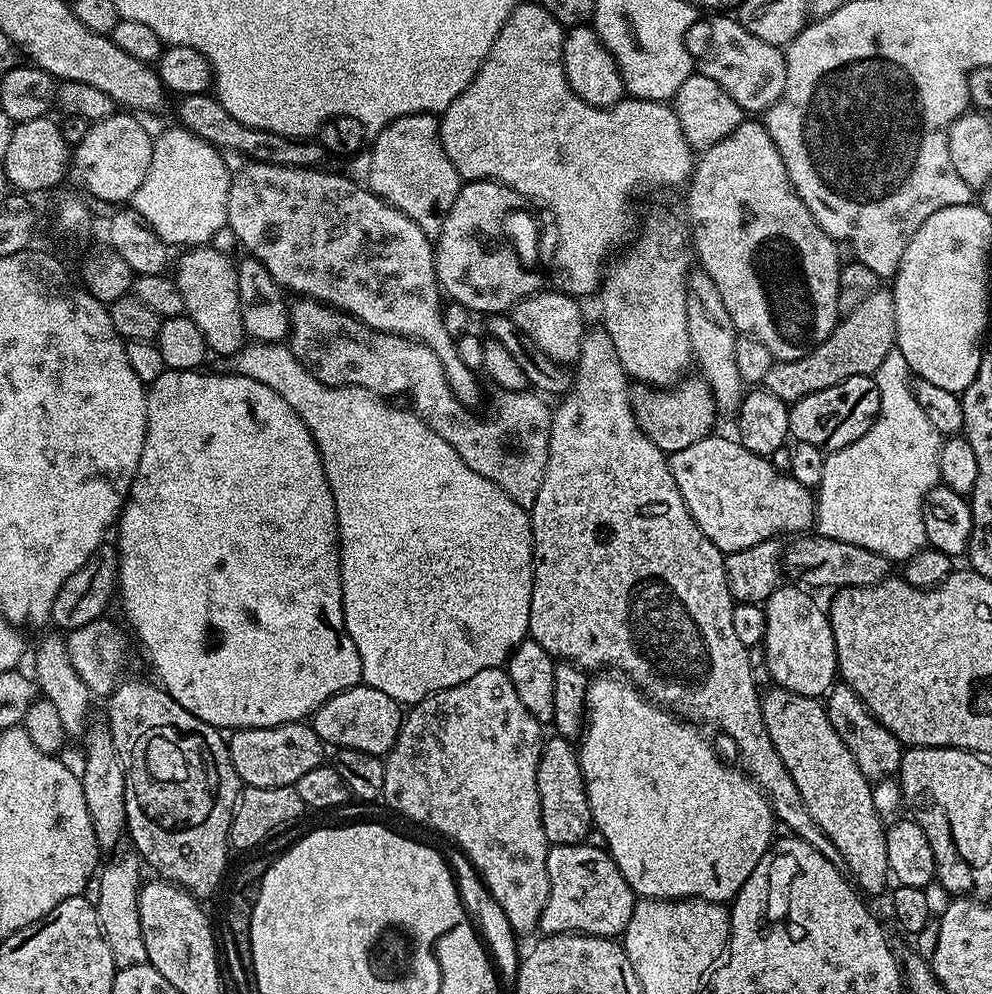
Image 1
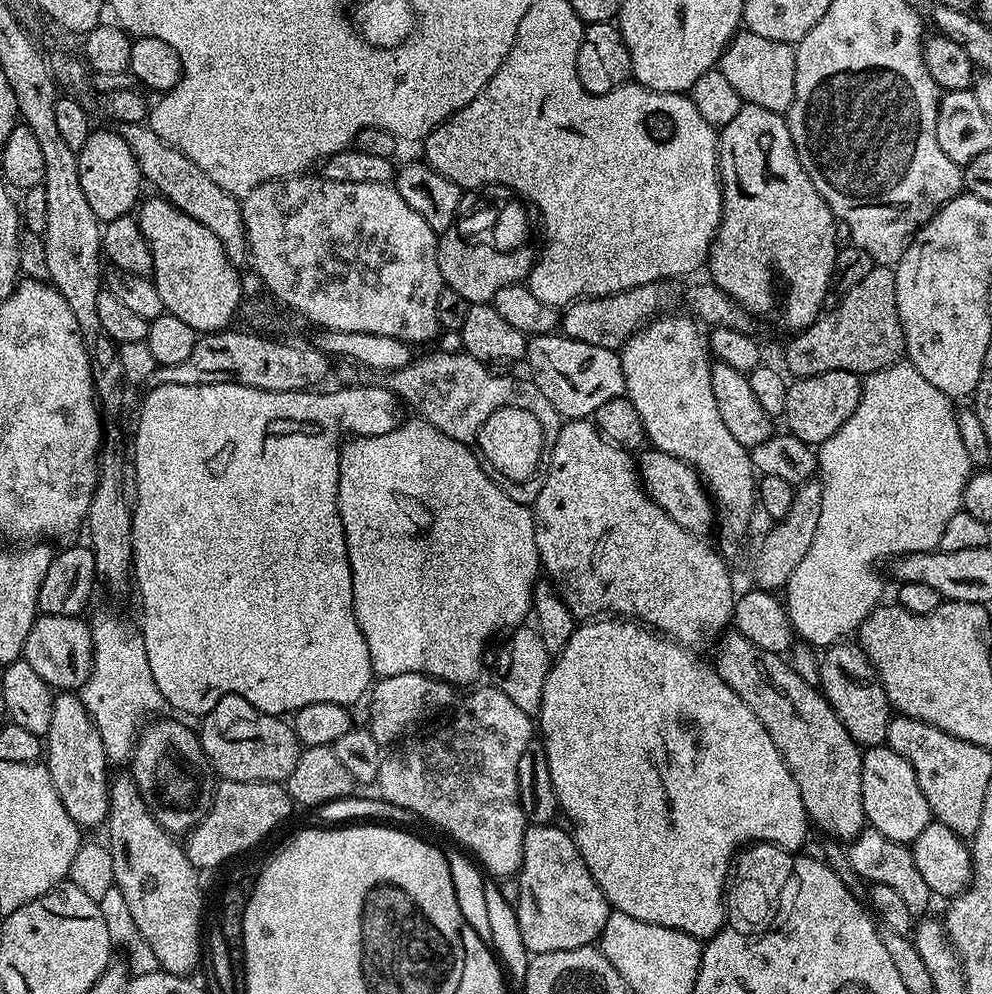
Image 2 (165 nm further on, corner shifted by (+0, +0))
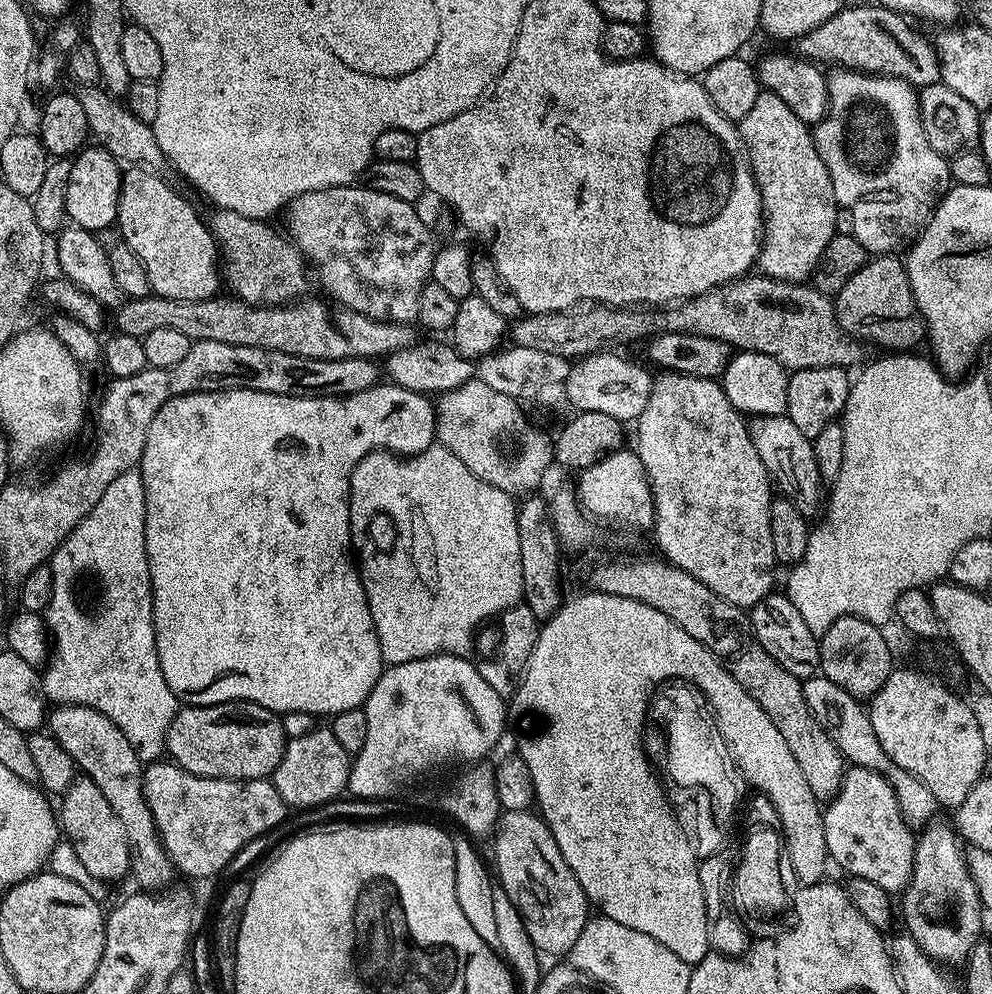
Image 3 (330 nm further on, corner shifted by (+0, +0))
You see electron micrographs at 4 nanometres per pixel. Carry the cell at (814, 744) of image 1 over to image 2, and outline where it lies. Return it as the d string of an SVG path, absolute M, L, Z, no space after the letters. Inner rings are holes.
M728 630L715 641L716 673L754 710L766 726L774 746L782 754L808 811L808 819L829 837L851 842L864 831L866 819L862 802L862 749L842 726L819 687L810 685L793 670L781 653L754 646L740 632Z

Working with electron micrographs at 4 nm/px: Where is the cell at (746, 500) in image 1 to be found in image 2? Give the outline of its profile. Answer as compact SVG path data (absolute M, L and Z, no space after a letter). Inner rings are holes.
M651 446L645 447L640 454L641 456L638 456L638 471L645 494L659 508L666 510L670 514L670 518L674 522L678 522L678 526L682 526L682 530L690 530L699 537L708 534L704 532L710 531L711 528L713 531L714 501L696 469L686 462L674 458L672 454L666 454Z

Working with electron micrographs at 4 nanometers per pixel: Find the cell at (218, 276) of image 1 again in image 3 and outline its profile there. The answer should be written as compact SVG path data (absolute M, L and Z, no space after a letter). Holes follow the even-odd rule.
M132 166L123 173L120 182L120 204L115 227L120 228L119 239L146 266L146 278L157 296L175 300L210 300L217 295L216 287L222 284L222 272L218 267L216 239L212 237L209 225L200 221L196 208L184 196L179 196L155 171Z

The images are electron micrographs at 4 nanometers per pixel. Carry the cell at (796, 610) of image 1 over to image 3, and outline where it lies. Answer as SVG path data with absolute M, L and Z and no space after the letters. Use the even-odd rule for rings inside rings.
M815 676L802 682L803 697L806 698L807 708L815 718L828 731L828 736L838 746L845 759L853 767L872 769L882 773L890 782L891 788L898 798L900 809L908 824L914 828L923 827L929 823L939 809L939 804L926 786L916 775L902 769L886 754L878 736L874 733L874 726L870 723L867 707L859 697L851 695L849 691L842 690L836 683L830 682L823 676Z

